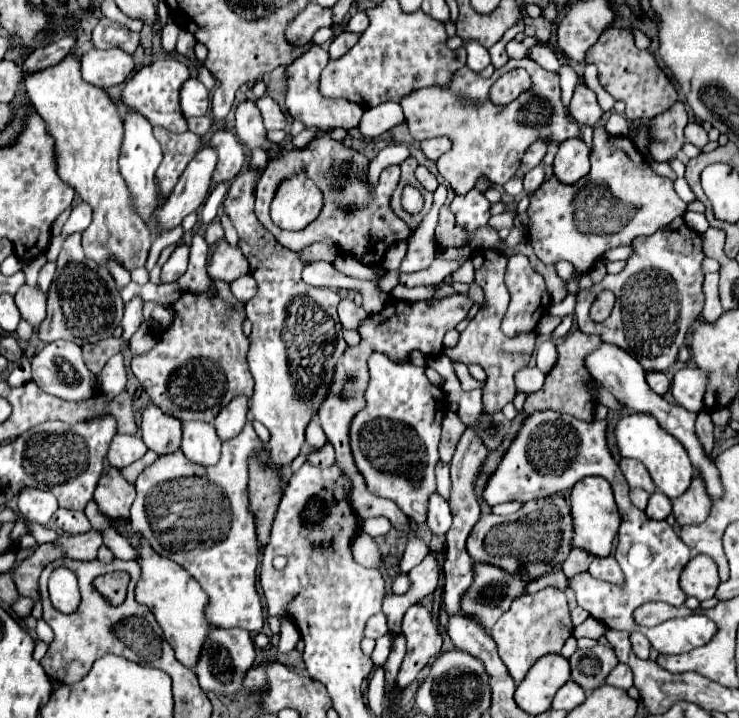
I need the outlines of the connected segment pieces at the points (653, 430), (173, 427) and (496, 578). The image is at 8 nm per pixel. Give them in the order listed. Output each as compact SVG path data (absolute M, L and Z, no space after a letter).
M644 413L624 415L614 427L614 435L616 435L618 453L622 457L634 457L642 461L648 473L652 475L658 491L662 491L670 499L676 499L690 487L694 467L686 449L682 449L682 443L678 443L676 437L670 437L670 433L666 433L654 417L644 415Z
M148 405L142 413L140 433L142 433L142 441L150 451L158 455L166 455L180 449L182 423L174 417L166 417L162 409Z
M474 561L474 581L470 585L470 589L462 595L460 601L460 611L464 615L474 617L482 629L486 629L488 635L492 635L492 627L494 621L498 621L498 617L502 613L506 613L506 609L510 609L512 601L518 595L524 595L526 587L532 583L532 579L526 579L524 573L504 573L504 569L498 569L496 565L486 565L486 563L478 563Z

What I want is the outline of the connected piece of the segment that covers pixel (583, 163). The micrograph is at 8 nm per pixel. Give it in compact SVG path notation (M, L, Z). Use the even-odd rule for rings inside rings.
M582 139L564 141L554 159L554 177L564 185L574 185L590 171L588 157L588 147Z

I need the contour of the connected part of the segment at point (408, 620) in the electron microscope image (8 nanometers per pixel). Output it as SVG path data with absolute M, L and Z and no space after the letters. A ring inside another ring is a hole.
M412 605L402 621L402 631L408 639L408 651L396 677L396 689L408 687L432 657L440 653L442 635L438 623L424 605Z

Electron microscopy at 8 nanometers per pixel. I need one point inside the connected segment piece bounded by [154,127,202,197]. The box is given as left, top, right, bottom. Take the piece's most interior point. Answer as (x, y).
(178, 150)

